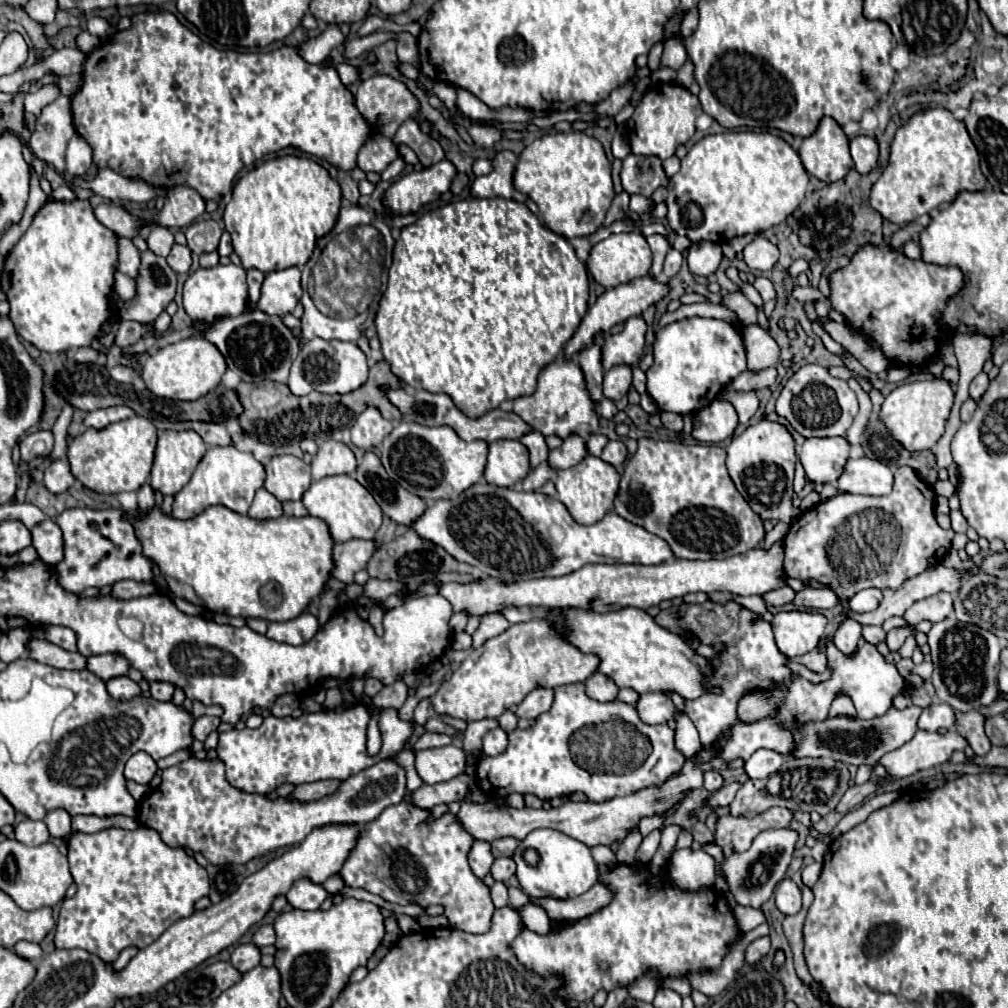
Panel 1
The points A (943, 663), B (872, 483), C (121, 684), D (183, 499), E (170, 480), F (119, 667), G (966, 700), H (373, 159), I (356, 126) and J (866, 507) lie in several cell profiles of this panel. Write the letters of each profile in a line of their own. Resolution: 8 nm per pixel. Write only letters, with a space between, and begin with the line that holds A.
A G
B
C
D
E
F
H
I
J

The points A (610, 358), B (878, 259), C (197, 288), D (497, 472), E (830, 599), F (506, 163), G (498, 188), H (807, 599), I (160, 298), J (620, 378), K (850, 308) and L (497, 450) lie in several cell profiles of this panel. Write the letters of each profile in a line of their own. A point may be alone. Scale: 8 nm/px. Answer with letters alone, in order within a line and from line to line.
A
B K
C
D L
E H
F G
I
J

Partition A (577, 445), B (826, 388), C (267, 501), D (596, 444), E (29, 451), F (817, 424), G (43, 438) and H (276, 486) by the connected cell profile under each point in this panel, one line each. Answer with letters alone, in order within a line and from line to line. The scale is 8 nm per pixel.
A
B F
C
D
E G
H

